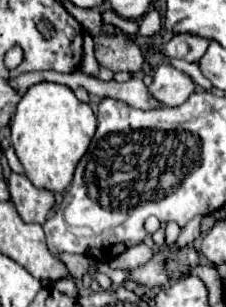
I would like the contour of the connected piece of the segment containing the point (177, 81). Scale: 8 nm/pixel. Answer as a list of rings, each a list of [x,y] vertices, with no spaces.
[[[165,64],[165,70],[155,70],[153,82],[149,86],[149,92],[163,106],[181,106],[193,90],[195,90],[193,78],[171,64]]]

